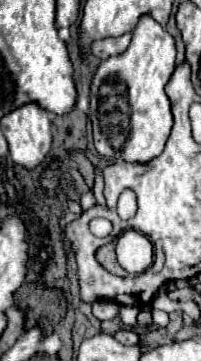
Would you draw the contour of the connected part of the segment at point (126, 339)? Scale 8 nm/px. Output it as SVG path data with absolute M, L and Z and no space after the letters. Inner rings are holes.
M126 329L126 331L118 331L118 333L116 333L116 341L120 341L122 345L138 345L142 339L140 339L138 333Z

